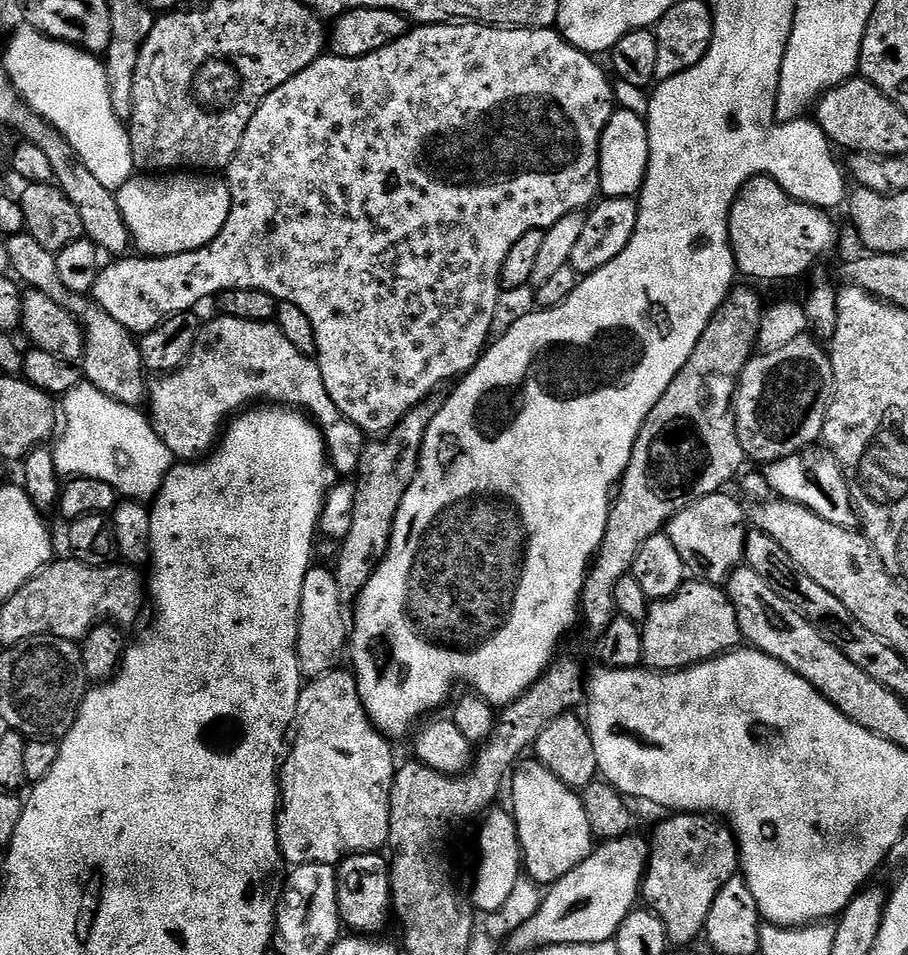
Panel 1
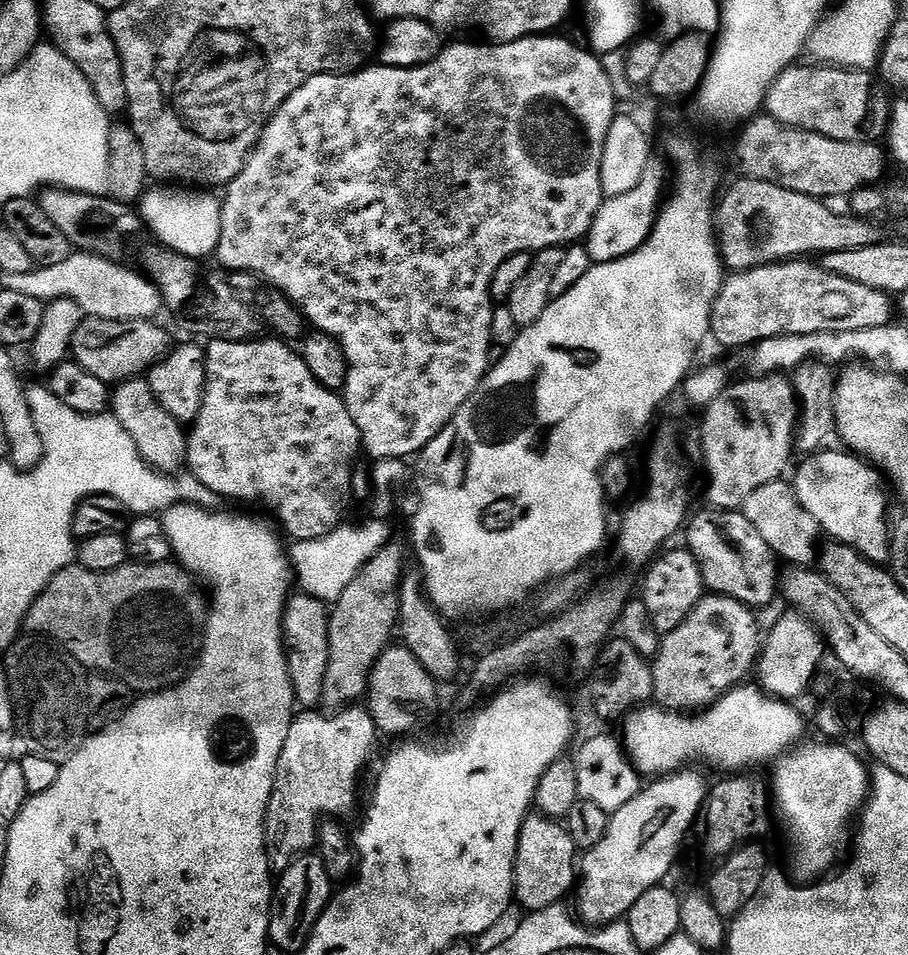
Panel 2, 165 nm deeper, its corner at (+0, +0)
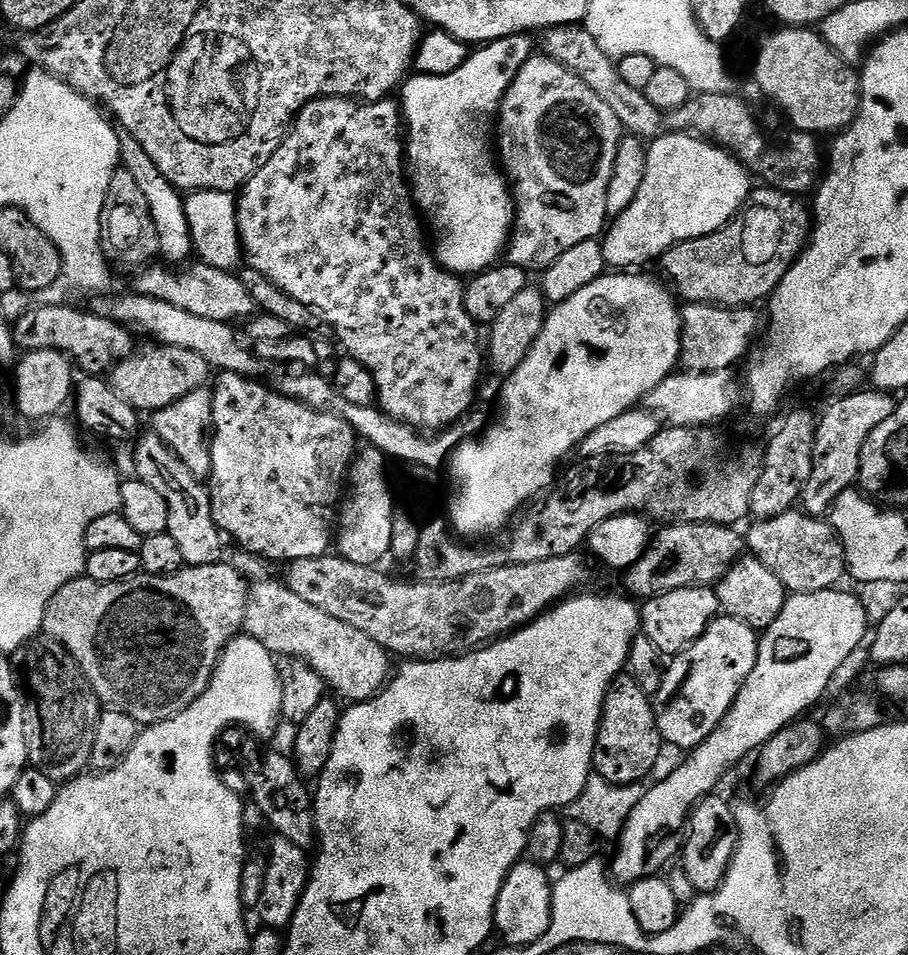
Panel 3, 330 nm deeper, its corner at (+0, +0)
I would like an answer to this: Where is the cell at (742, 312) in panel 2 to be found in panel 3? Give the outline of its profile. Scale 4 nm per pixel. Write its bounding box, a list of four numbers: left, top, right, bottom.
[680,303,762,372]

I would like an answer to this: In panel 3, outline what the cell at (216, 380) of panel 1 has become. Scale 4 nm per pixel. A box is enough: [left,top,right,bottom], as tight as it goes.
[207,372,358,562]

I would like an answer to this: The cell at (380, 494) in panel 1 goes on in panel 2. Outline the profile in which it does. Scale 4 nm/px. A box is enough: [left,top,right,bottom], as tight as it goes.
[322,544,404,710]

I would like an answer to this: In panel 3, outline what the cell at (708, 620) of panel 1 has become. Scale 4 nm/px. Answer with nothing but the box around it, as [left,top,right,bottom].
[654,614,758,750]

